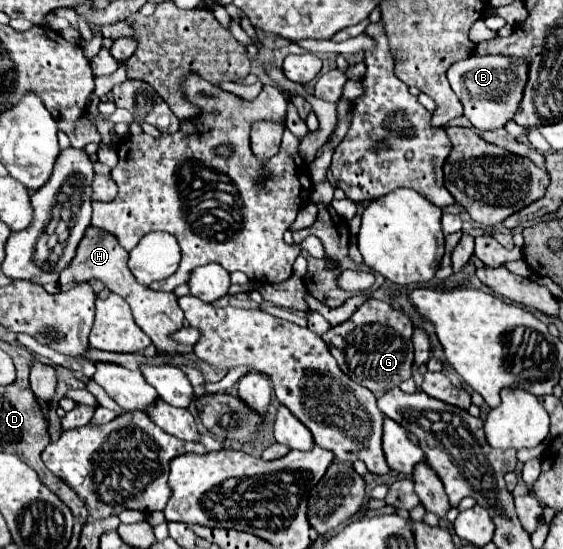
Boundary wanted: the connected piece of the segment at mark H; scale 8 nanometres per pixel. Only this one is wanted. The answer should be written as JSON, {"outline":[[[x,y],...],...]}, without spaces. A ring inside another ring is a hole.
{"outline":[[[90,225],[86,229],[84,239],[78,245],[76,257],[62,271],[60,283],[62,285],[64,283],[82,283],[92,277],[100,279],[112,293],[118,293],[120,297],[124,297],[128,301],[128,305],[132,307],[134,321],[140,325],[140,329],[144,329],[150,335],[158,353],[188,353],[188,351],[192,351],[192,345],[180,345],[170,339],[170,333],[180,329],[182,321],[184,321],[184,313],[178,307],[178,297],[174,293],[162,293],[162,291],[156,293],[156,291],[150,291],[150,287],[140,285],[136,281],[136,277],[132,275],[132,271],[128,269],[128,251],[124,247],[120,247],[120,243],[116,243],[116,237],[112,233]]]}

